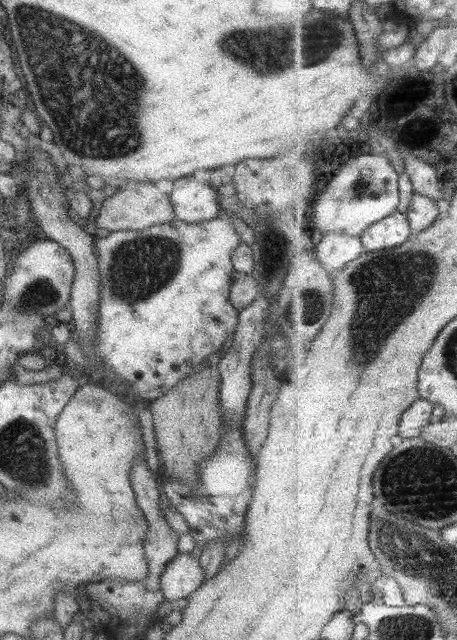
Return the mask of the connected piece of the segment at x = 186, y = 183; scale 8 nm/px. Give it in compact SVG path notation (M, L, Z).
M191 175L175 178L168 194L174 218L186 223L208 221L221 215L215 191L209 183Z

